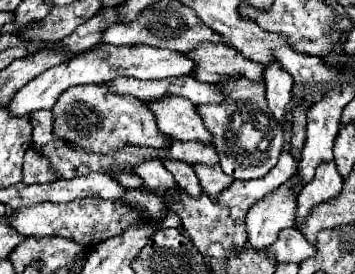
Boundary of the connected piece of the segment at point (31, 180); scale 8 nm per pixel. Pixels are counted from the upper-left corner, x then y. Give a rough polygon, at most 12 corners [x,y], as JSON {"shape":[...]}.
{"shape":[[34,145],[24,155],[22,183],[52,183],[60,175]]}

